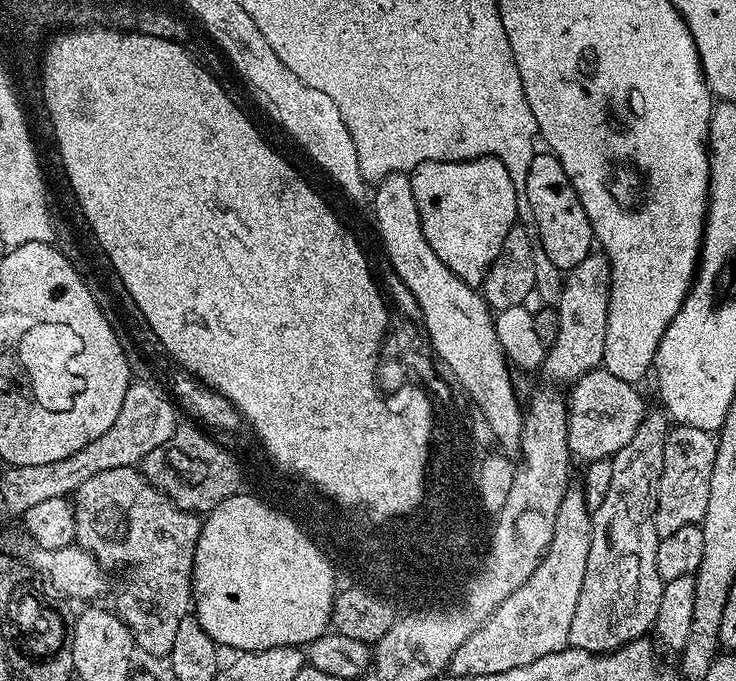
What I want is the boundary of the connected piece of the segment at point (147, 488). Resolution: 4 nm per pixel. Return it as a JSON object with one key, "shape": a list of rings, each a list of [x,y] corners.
{"shape":[[[135,467],[118,470],[102,470],[94,478],[82,482],[74,493],[72,510],[76,519],[75,543],[85,548],[99,563],[109,577],[116,579],[120,589],[116,592],[115,611],[124,625],[132,632],[137,649],[148,656],[166,658],[174,646],[178,626],[182,618],[194,608],[192,598],[192,567],[194,550],[200,533],[201,517],[177,506],[149,482]]]}

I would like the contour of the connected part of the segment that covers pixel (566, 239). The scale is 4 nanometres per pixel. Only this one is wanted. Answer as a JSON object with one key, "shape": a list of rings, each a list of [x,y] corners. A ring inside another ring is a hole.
{"shape":[[[547,150],[537,151],[530,162],[530,170],[526,174],[526,190],[523,199],[528,199],[528,208],[532,211],[532,220],[536,223],[534,236],[538,247],[546,250],[546,255],[561,272],[571,272],[578,262],[582,262],[593,251],[594,237],[592,227],[586,218],[586,210],[582,210],[582,202],[578,202],[578,194],[574,186],[570,186],[570,178],[566,178],[566,170],[562,170],[562,162]]]}

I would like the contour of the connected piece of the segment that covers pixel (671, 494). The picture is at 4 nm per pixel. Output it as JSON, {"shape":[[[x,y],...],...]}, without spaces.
{"shape":[[[694,426],[669,427],[656,507],[656,532],[660,537],[674,534],[674,530],[682,530],[682,526],[703,525],[706,506],[710,502],[710,474],[714,474],[717,443],[713,433]]]}

